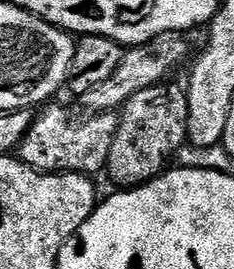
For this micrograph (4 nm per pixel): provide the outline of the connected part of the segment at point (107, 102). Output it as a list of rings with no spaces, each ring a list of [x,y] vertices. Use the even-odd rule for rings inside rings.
[[[175,33],[172,35],[161,35],[139,47],[123,50],[122,61],[116,73],[108,77],[108,81],[100,81],[100,85],[92,85],[80,96],[80,103],[87,107],[87,112],[101,113],[104,111],[117,112],[129,99],[136,97],[136,93],[142,92],[149,87],[155,87],[157,83],[165,83],[171,78],[170,75],[186,58],[189,60],[190,43],[185,34]]]

